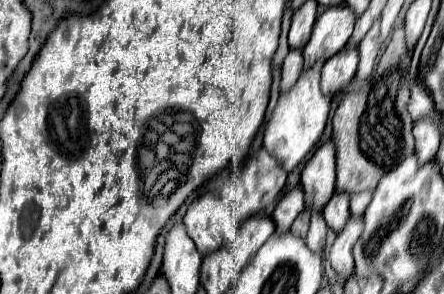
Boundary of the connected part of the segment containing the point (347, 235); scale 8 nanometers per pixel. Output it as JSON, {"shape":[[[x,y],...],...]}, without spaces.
{"shape":[[[350,218],[346,222],[346,226],[340,230],[340,234],[336,236],[326,260],[330,262],[330,266],[336,270],[336,274],[340,278],[348,278],[354,274],[354,258],[352,258],[352,246],[356,244],[356,240],[362,236],[364,230],[364,222],[362,218]]]}

